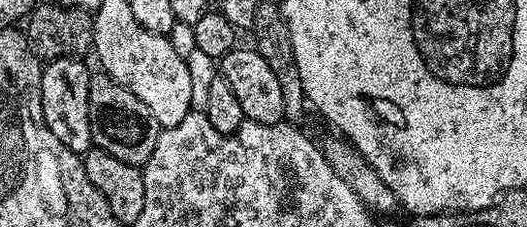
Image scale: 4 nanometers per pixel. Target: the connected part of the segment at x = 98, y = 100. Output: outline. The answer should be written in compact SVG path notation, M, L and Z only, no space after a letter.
M104 70L94 71L89 78L89 125L93 147L107 150L107 154L115 154L115 158L138 166L149 161L151 150L155 150L155 142L163 131L155 114Z

